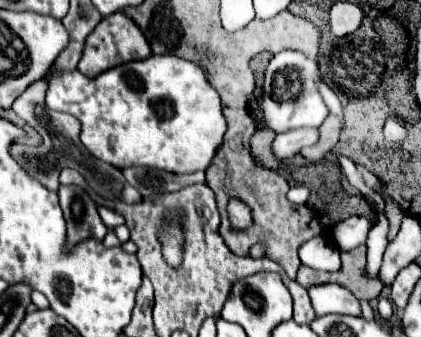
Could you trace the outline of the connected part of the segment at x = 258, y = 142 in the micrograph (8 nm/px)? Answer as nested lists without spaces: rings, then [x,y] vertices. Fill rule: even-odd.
[[[260,125],[258,129],[256,129],[256,133],[252,135],[252,153],[258,157],[258,159],[262,159],[262,163],[266,165],[266,167],[270,167],[270,169],[280,169],[282,167],[282,163],[276,163],[274,159],[272,159],[272,155],[268,155],[268,153],[274,153],[272,151],[272,141],[274,141],[274,137],[276,137],[276,133],[272,131],[272,129],[268,129],[266,125]]]

